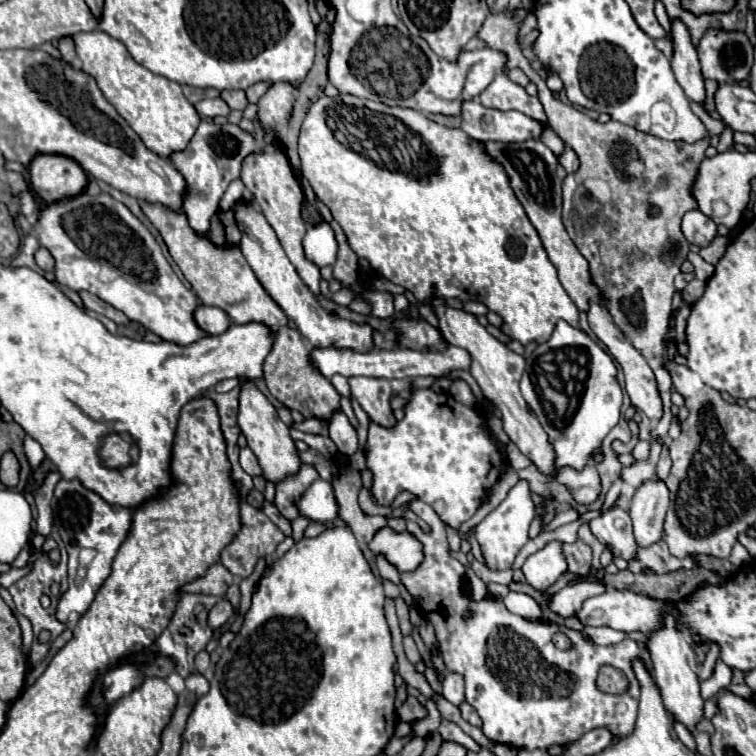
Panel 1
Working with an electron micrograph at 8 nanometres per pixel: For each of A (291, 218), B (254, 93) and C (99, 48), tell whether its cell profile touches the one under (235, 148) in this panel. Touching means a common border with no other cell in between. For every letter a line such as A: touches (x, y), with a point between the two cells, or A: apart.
A: touches (246, 156)
B: apart
C: touches (188, 140)

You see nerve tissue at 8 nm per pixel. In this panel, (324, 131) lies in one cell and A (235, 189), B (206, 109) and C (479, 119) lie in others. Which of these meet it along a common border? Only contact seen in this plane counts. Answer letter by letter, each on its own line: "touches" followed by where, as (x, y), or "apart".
A: apart
B: apart
C: touches (470, 136)

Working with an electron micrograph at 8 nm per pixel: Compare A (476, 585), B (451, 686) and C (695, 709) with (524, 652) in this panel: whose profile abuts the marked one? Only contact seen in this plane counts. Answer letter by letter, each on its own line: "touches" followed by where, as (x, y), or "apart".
A: touches (469, 590)
B: touches (462, 679)
C: touches (650, 659)

